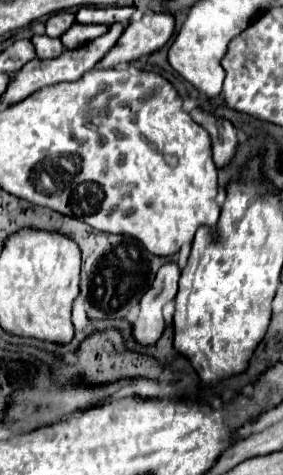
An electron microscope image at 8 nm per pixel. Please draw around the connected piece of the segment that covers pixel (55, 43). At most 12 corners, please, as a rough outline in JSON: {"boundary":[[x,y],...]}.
{"boundary":[[30,38],[40,60],[58,58],[64,50],[60,38]]}

